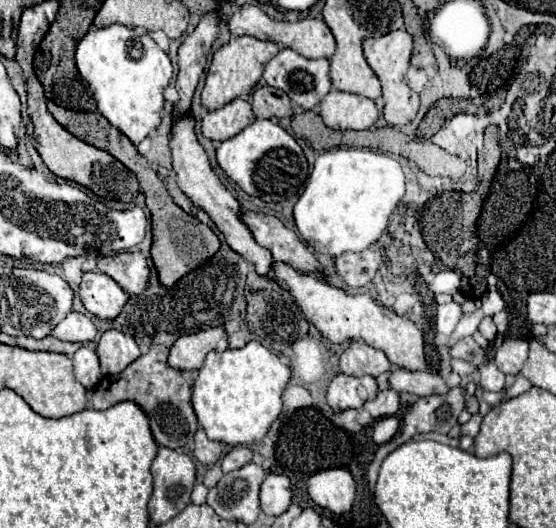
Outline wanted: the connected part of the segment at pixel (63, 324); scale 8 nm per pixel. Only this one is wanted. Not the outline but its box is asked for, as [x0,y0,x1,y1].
[52,313,96,343]

